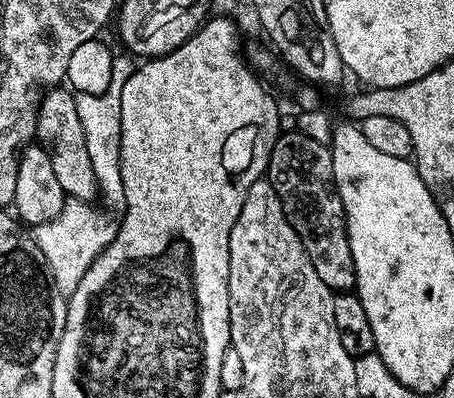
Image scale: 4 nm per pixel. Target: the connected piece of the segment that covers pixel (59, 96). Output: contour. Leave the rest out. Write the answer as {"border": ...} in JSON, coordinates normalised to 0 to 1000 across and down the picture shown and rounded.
{"border":[[[115,221],[86,249],[79,271],[79,347],[110,392],[110,412],[137,462],[143,490],[170,508],[200,510],[216,487],[216,460],[207,442],[207,412],[198,412],[198,382],[189,372],[185,302],[167,269],[167,246],[150,221]]]}

